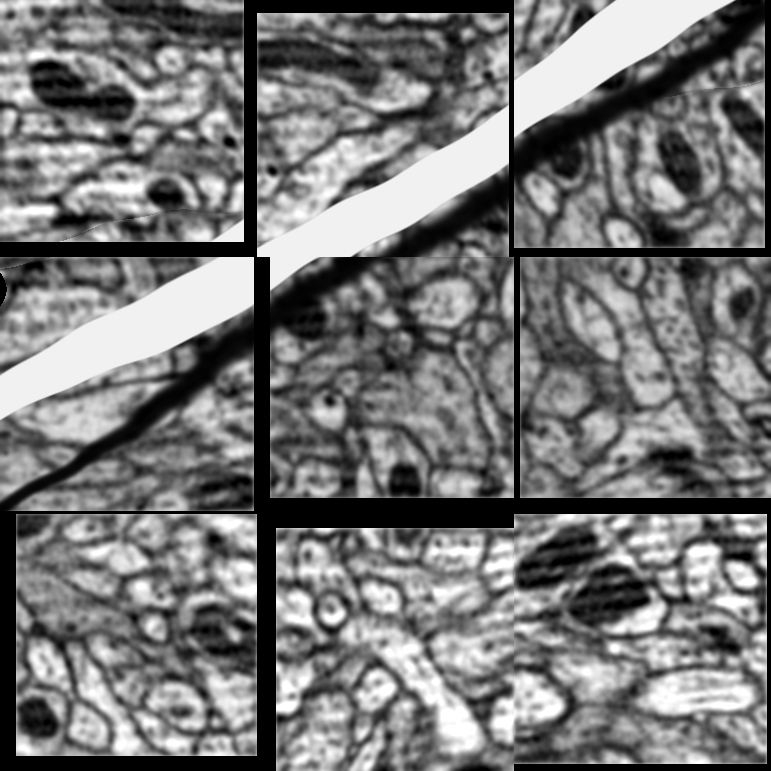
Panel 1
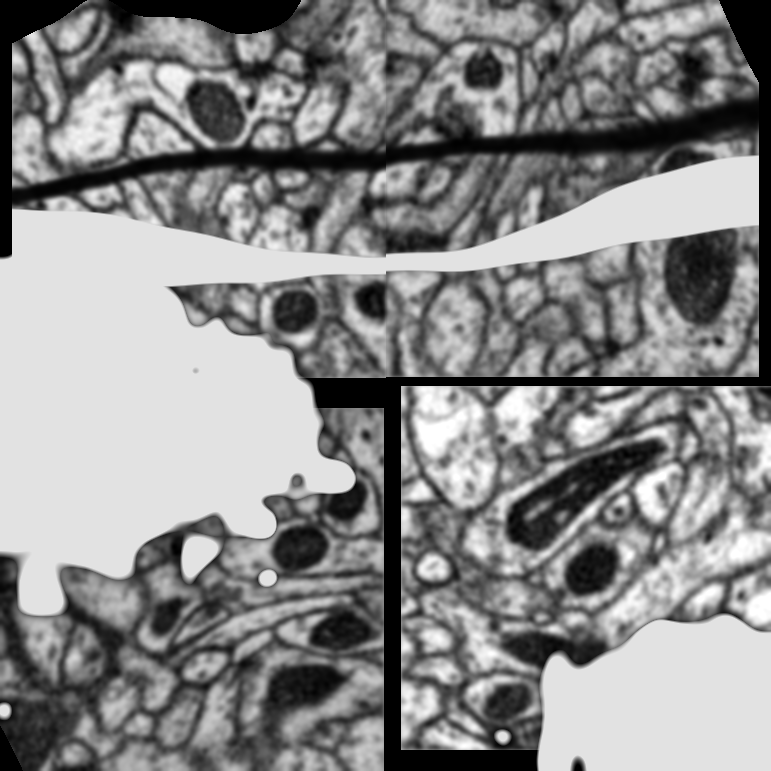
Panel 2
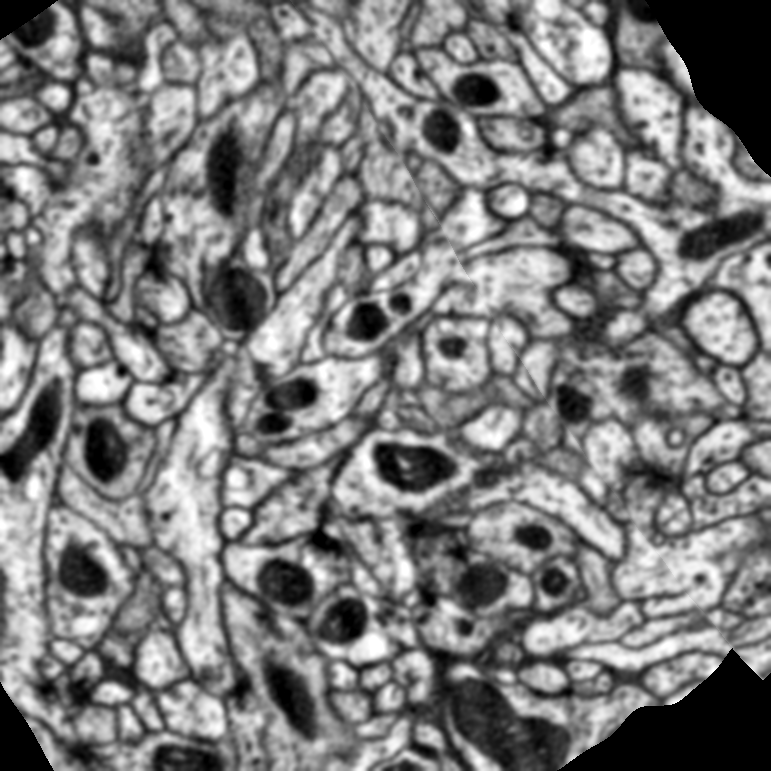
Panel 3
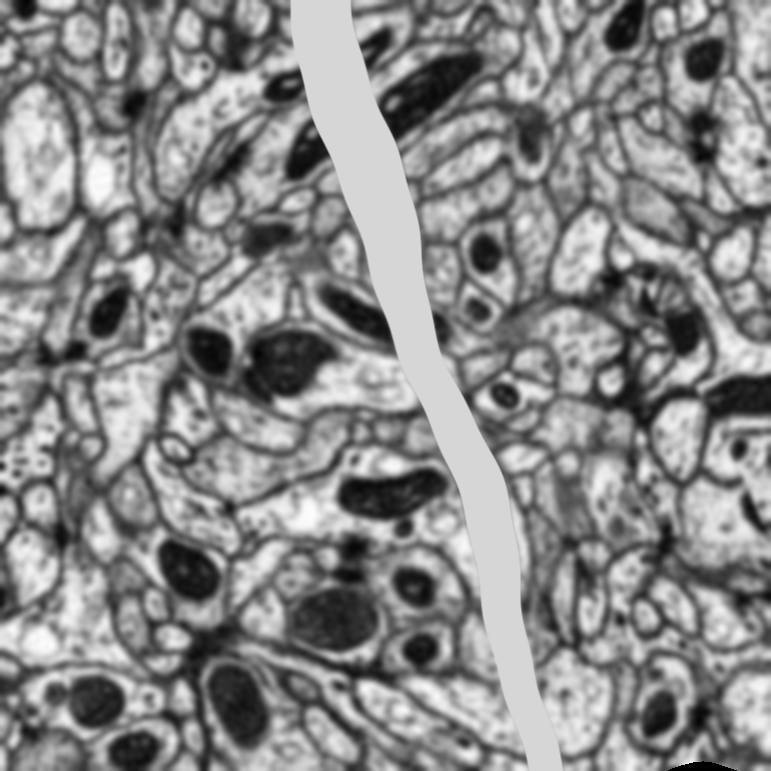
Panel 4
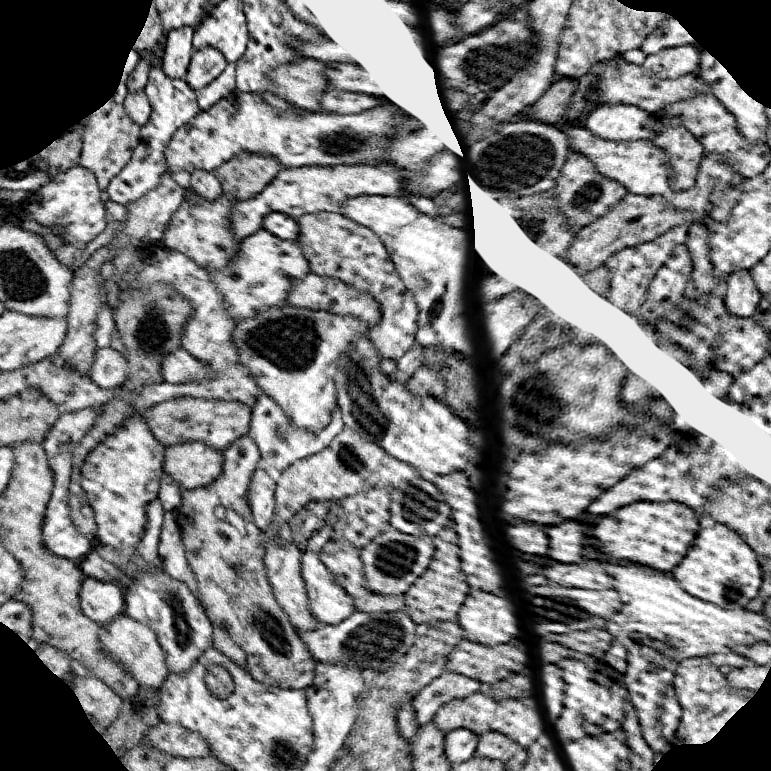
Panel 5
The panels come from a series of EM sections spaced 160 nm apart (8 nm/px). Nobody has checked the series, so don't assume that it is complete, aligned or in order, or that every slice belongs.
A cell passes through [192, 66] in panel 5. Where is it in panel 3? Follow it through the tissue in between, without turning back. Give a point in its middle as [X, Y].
[160, 665]

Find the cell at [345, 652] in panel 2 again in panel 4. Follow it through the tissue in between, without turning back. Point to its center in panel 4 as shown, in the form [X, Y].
[200, 518]

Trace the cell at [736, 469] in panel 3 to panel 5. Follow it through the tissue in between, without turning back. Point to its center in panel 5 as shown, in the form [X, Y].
[743, 295]

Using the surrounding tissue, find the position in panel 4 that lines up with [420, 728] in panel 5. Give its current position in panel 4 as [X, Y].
[618, 116]

